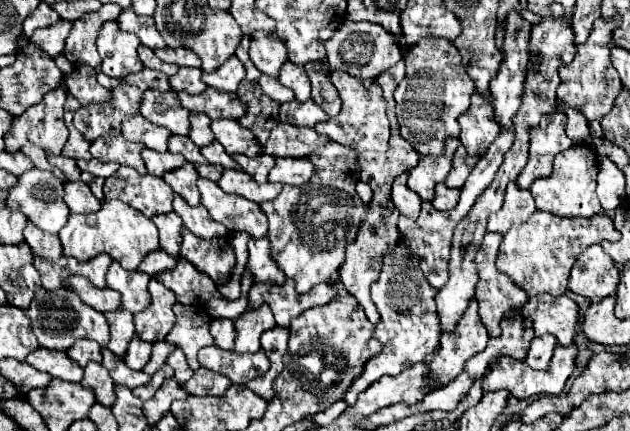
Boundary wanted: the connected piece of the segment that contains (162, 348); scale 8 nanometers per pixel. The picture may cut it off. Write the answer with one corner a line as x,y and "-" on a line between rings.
157,341
157,343
153,343
153,355
151,355
149,363
143,367
143,371
149,373
149,375
153,375
153,373
165,363
167,355
169,355
173,349
175,349
175,347
169,345
167,341

